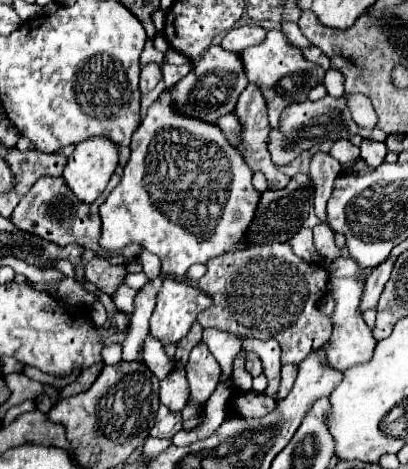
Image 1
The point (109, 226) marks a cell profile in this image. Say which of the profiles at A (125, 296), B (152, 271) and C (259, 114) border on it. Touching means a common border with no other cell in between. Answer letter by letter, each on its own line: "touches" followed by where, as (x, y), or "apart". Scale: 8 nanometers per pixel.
A: touches (134, 302)
B: touches (158, 259)
C: touches (244, 158)

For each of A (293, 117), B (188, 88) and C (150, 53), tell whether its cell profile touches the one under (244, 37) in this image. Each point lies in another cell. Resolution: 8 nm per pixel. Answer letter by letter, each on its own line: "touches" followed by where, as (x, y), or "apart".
A: apart
B: touches (229, 50)
C: apart

